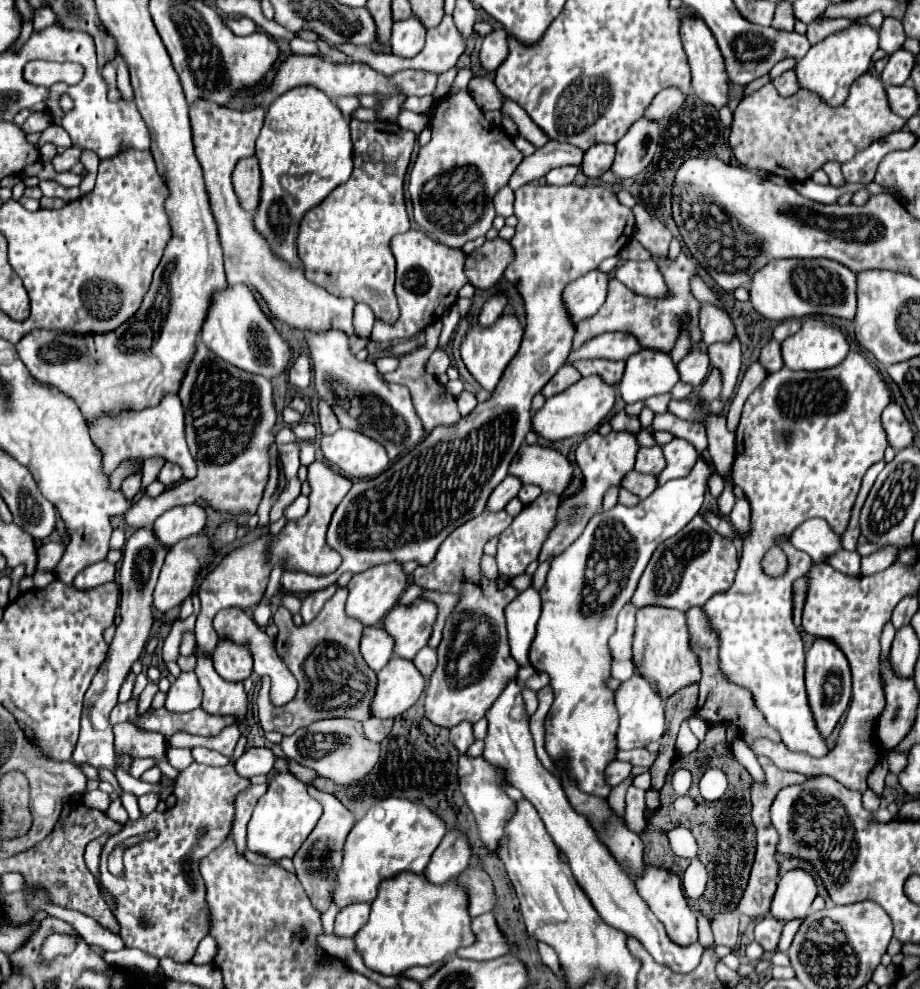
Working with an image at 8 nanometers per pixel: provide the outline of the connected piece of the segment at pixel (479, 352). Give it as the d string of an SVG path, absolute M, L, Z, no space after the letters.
M502 315L492 327L488 329L482 329L480 325L474 325L464 341L462 341L462 347L460 347L460 353L462 353L462 361L466 365L466 369L474 375L474 379L486 389L486 391L494 391L504 369L508 367L508 363L512 361L512 357L518 353L518 347L520 347L520 341L522 341L522 325L518 323L518 319L514 315Z

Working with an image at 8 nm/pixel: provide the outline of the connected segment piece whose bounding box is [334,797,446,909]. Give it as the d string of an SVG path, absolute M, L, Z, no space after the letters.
M396 797L378 801L360 821L356 821L352 833L348 835L334 903L340 909L356 901L370 903L376 897L376 887L382 879L394 877L400 871L422 873L428 865L428 857L432 857L444 833L444 819L436 817L436 813L422 803L412 803L408 799Z

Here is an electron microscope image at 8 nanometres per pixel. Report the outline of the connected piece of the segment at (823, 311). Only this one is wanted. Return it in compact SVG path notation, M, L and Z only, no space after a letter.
M772 259L752 275L750 301L760 315L772 321L804 315L832 315L854 319L856 275L832 259Z

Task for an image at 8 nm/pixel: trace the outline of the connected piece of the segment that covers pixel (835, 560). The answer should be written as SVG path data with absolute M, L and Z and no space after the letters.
M856 551L836 553L828 559L828 563L840 573L846 573L848 577L860 577L860 553Z

